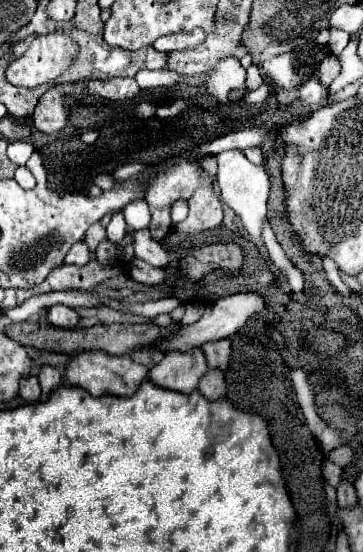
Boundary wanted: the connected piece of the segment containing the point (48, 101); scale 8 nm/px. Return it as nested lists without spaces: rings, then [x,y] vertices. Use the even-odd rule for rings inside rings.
[[[59,84],[53,86],[43,94],[43,100],[39,100],[31,122],[41,132],[59,132],[67,124],[67,112],[63,104],[63,96],[79,96],[83,94],[81,84]]]

